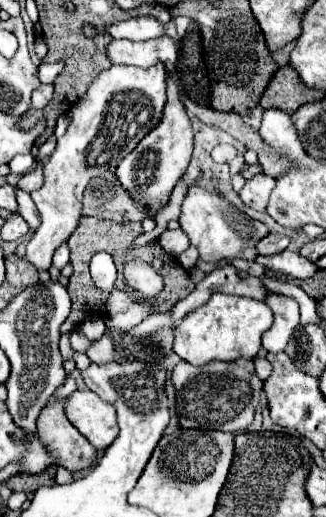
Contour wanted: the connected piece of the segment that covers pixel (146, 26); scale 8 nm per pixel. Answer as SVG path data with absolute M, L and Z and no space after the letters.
M130 18L126 22L116 22L108 26L108 34L116 40L150 40L164 34L164 24L160 24L156 18Z

